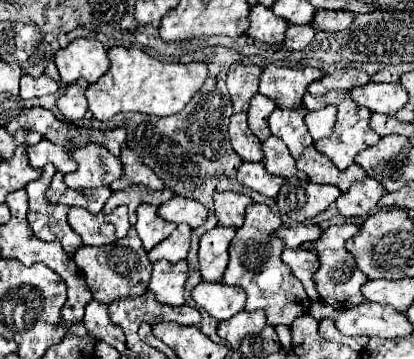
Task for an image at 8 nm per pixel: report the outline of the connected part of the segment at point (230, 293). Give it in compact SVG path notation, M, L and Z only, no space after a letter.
M199 282L191 298L209 316L223 322L245 308L245 294L237 286L225 286L223 282Z

